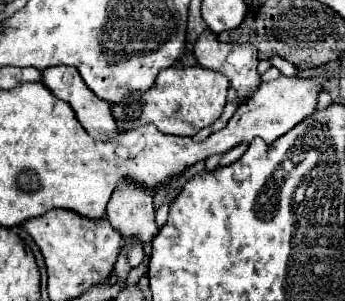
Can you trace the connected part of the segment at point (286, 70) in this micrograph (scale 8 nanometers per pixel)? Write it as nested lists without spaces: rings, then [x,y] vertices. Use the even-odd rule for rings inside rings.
[[[273,56],[273,58],[271,58],[271,64],[273,64],[283,76],[289,76],[289,78],[291,78],[291,76],[299,76],[299,70],[297,70],[293,64],[289,64],[287,60],[281,60],[281,58]]]

